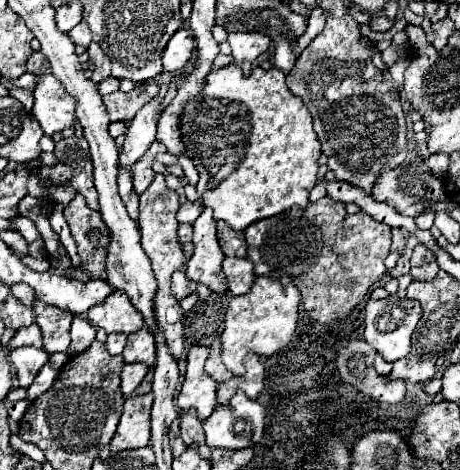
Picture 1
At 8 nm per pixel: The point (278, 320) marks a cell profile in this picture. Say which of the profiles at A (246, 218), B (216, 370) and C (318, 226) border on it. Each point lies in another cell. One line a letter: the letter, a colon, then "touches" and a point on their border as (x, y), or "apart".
A: apart
B: touches (221, 357)
C: touches (283, 283)

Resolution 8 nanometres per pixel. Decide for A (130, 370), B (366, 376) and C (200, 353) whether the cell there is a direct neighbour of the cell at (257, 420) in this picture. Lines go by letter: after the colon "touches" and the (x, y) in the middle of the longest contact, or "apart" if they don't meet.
A: apart
B: apart
C: touches (211, 413)

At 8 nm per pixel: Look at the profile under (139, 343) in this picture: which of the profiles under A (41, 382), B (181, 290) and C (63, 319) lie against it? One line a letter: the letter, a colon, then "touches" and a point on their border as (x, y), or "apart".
A: apart
B: apart
C: apart

